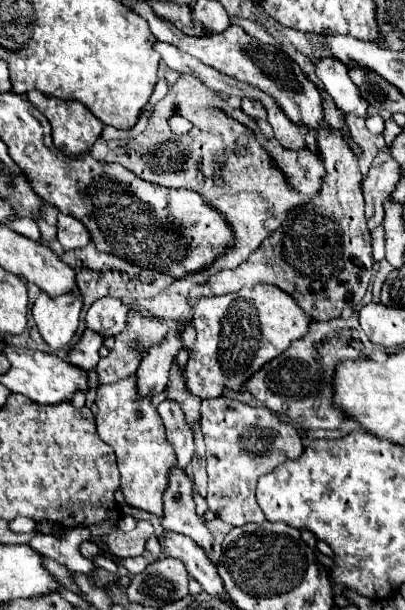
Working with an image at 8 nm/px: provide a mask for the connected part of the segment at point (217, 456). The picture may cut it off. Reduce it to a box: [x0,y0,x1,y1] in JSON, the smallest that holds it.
[200,398,304,526]

